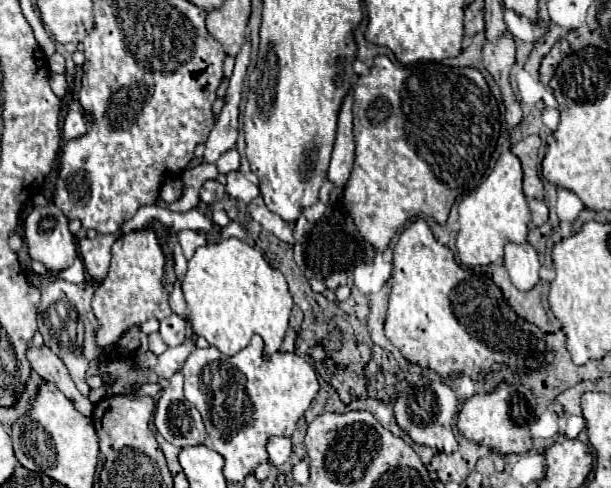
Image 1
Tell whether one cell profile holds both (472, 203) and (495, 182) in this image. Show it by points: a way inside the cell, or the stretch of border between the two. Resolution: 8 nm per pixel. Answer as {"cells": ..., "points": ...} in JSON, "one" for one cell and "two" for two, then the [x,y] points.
{"cells":"one","points":[[497,194]]}

